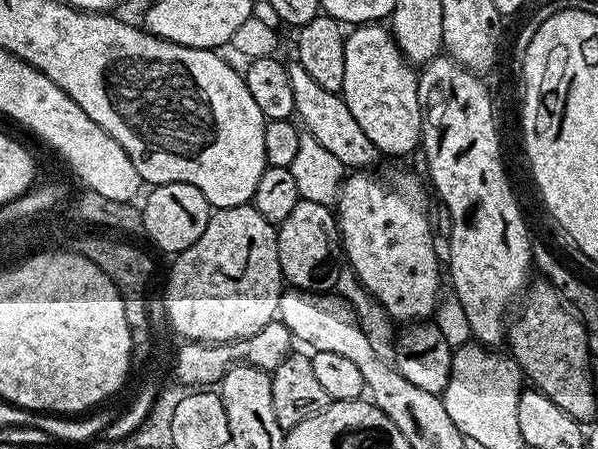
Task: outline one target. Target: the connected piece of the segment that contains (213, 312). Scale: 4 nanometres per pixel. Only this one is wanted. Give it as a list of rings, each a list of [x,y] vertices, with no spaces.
[[[253,205],[234,206],[224,210],[216,209],[212,213],[203,235],[192,246],[182,250],[172,262],[175,263],[171,266],[171,275],[167,278],[167,287],[163,290],[163,310],[167,313],[168,324],[183,337],[183,340],[187,342],[206,342],[208,344],[212,342],[236,342],[239,338],[248,338],[257,332],[261,332],[261,328],[265,328],[271,322],[276,321],[278,300],[285,291],[285,279],[281,272],[281,264],[279,263],[279,240],[276,227],[269,220],[265,220],[261,216],[261,212],[256,210]]]

